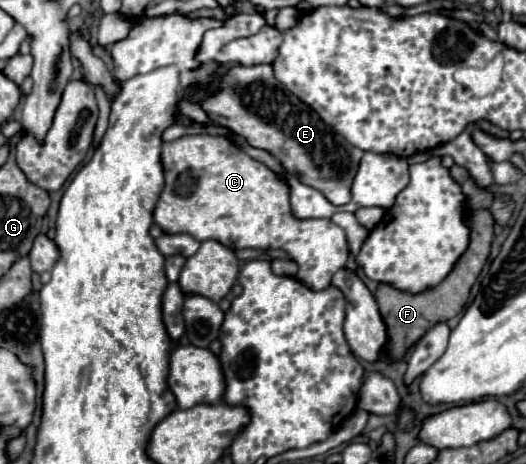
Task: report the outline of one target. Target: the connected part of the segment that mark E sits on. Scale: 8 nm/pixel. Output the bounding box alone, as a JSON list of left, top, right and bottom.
[201,64,363,206]

